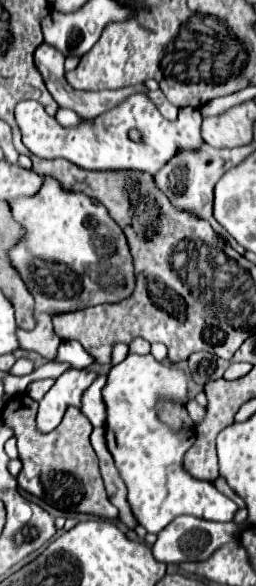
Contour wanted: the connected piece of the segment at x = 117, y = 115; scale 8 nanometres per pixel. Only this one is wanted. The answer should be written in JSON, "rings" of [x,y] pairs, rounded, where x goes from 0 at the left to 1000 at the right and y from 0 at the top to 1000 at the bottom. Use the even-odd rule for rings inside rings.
{"rings":[[[523,159],[492,166],[477,179],[422,186],[422,193],[367,203],[313,203],[297,217],[242,217],[191,198],[145,172],[105,171],[63,179],[63,210],[86,224],[86,244],[164,271],[266,271],[305,285],[422,292],[422,288],[539,288],[609,299],[609,292],[672,268],[703,251],[773,254],[789,244],[781,210],[789,196],[758,183],[711,183],[680,210],[648,206],[570,159]],[[531,220],[555,241],[516,241],[508,224]]]}

